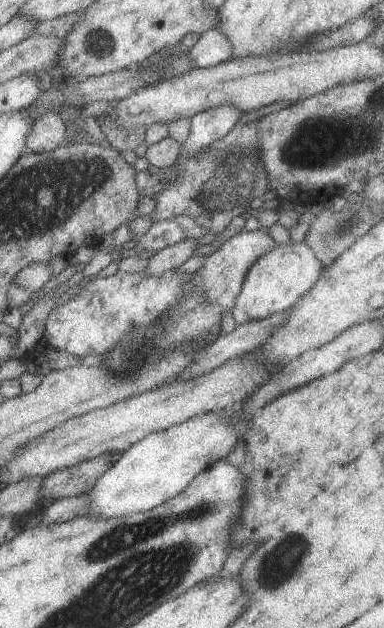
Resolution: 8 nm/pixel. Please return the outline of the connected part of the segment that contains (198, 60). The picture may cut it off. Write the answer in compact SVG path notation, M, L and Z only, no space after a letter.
M210 29L201 34L190 55L198 68L214 67L235 58L232 41L219 29Z

